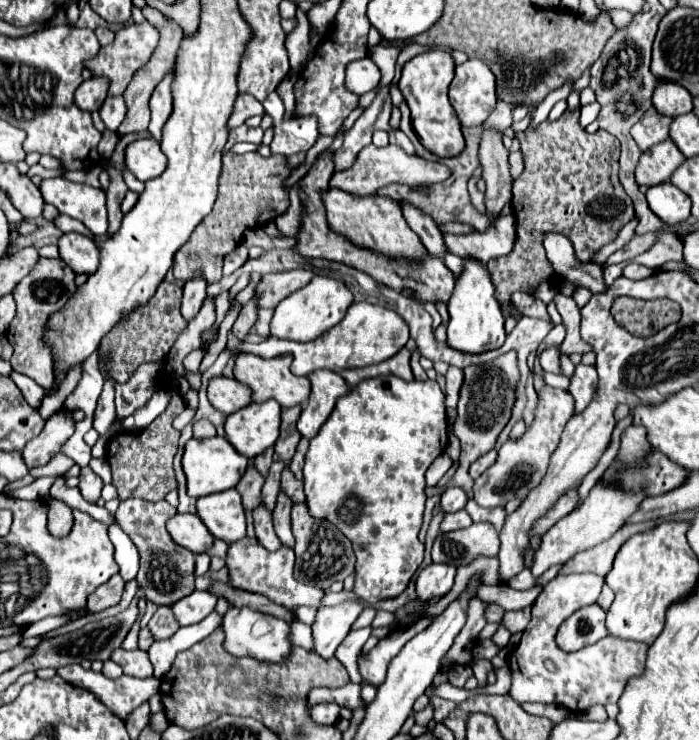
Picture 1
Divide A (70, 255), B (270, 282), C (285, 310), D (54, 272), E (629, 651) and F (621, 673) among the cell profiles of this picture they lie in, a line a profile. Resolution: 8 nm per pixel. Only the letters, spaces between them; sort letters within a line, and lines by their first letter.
A
B
C
D
E F

